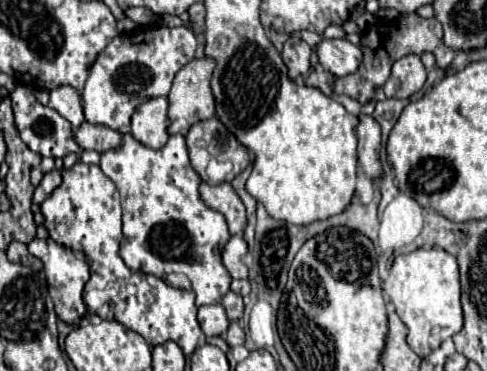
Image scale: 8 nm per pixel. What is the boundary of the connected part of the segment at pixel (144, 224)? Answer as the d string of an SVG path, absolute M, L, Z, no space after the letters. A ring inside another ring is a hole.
M124 132L124 144L118 150L104 152L100 158L102 172L116 184L122 196L122 224L124 224L124 238L120 242L120 258L126 262L130 270L140 270L146 274L154 274L158 278L166 278L170 272L180 272L190 278L192 290L196 294L196 306L204 304L220 304L224 294L230 290L232 276L226 272L222 264L222 250L230 240L230 232L226 226L226 218L208 208L200 198L200 184L202 178L192 170L186 140L182 134L174 134L168 138L166 146L160 150L152 150L132 138L130 132Z

